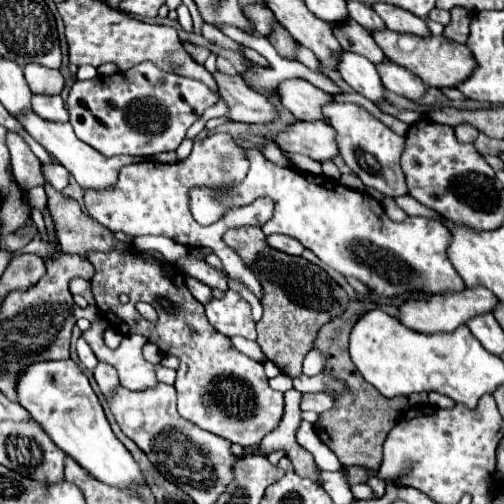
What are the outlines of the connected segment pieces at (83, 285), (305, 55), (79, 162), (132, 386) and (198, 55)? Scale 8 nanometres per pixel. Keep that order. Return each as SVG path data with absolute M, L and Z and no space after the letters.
M74 279L74 281L70 283L70 291L72 291L72 295L82 295L82 297L88 301L88 305L96 307L96 301L94 301L94 297L92 297L90 283L88 283L88 281L84 281L84 279Z
M298 45L296 59L313 71L320 72L317 58L311 50L305 48L304 46Z
M26 111L24 115L16 117L22 127L34 137L34 141L38 141L60 165L64 165L72 177L76 179L76 183L82 187L82 189L104 189L104 187L110 187L116 183L118 179L118 169L122 165L128 165L136 160L143 161L140 157L126 157L126 155L118 155L118 157L104 157L102 153L98 153L96 149L92 149L88 143L80 141L76 135L74 135L74 129L70 123L56 123L56 121L48 121L48 119L42 119L38 117L34 111Z
M100 317L100 319L92 321L88 331L82 333L82 339L90 345L90 349L94 351L94 355L100 361L106 361L116 367L116 371L120 375L120 383L126 389L142 391L142 389L154 387L158 383L156 375L154 375L154 365L150 365L142 357L142 347L146 343L146 337L140 337L138 333L124 335L118 349L112 351L104 343L104 331L108 327L110 325Z
M184 43L184 47L186 47L186 51L194 57L194 61L196 63L204 63L206 59L208 59L208 55L210 55L210 49L206 49L206 47L198 47L198 45L192 45L192 43Z

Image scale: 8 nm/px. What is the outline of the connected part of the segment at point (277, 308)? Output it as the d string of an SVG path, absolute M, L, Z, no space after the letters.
M238 227L224 233L224 243L240 253L240 257L256 273L264 287L264 315L256 325L260 349L264 351L266 359L272 361L282 373L298 377L302 373L302 361L312 349L312 341L316 339L318 329L330 319L338 317L350 299L344 289L318 265L302 257L290 257L286 253L274 251L266 245L264 239L266 237L260 227Z

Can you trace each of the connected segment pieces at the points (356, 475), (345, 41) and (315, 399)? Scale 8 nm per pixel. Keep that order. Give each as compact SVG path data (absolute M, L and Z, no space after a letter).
M350 467L350 469L346 469L346 473L348 473L348 477L350 477L350 485L352 483L362 483L362 481L366 481L370 475L374 475L376 471L368 471L368 469L362 469L362 467Z
M350 17L346 21L342 21L342 25L334 27L334 35L336 35L336 39L338 39L338 43L342 45L344 51L360 53L366 59L370 59L372 63L386 61L386 55L376 45L370 31L362 29L362 25L358 25L356 21L350 21Z
M304 393L300 401L302 411L314 411L314 413L324 413L332 409L332 405L334 405L334 399L326 393Z

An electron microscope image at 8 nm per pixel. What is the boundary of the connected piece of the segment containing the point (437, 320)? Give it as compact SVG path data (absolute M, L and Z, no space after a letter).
M466 287L462 291L448 291L448 293L432 295L426 299L414 299L414 297L406 299L398 307L398 311L400 311L398 319L408 329L414 329L420 333L444 333L444 331L454 331L462 323L468 323L478 313L492 311L496 303L498 303L498 299L486 287Z

